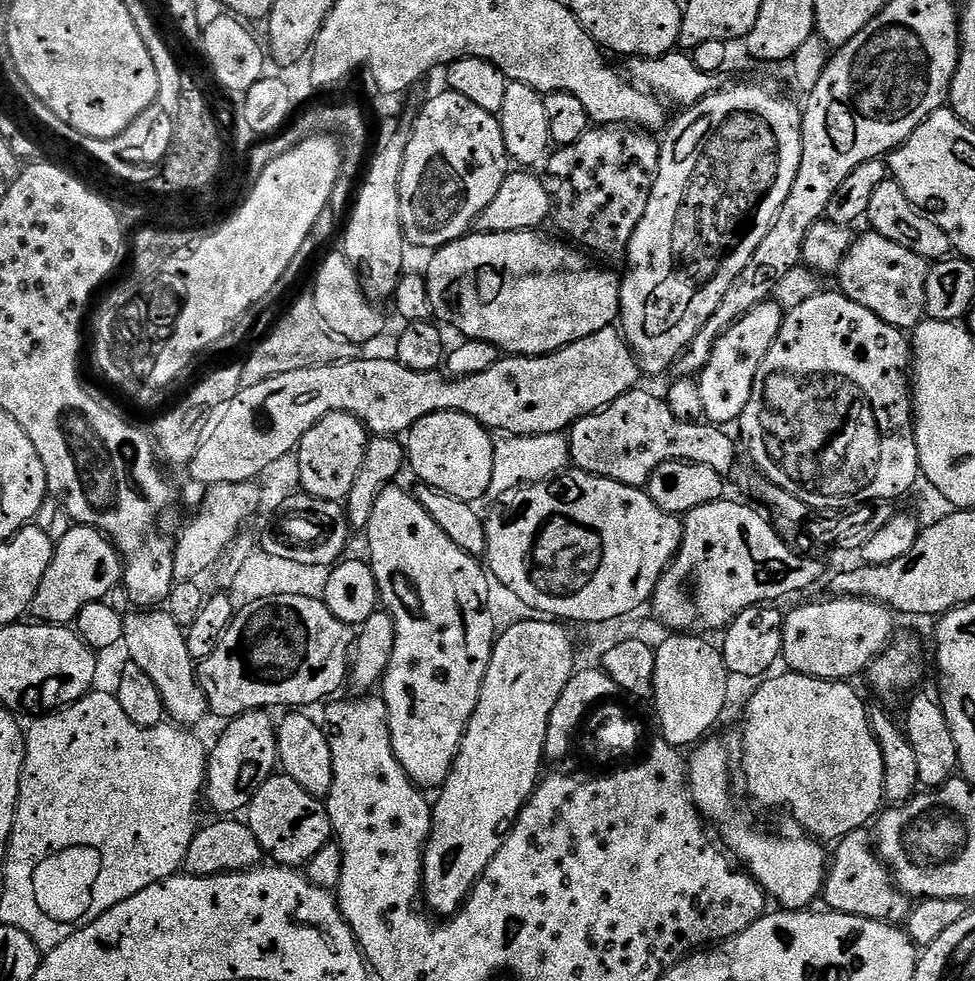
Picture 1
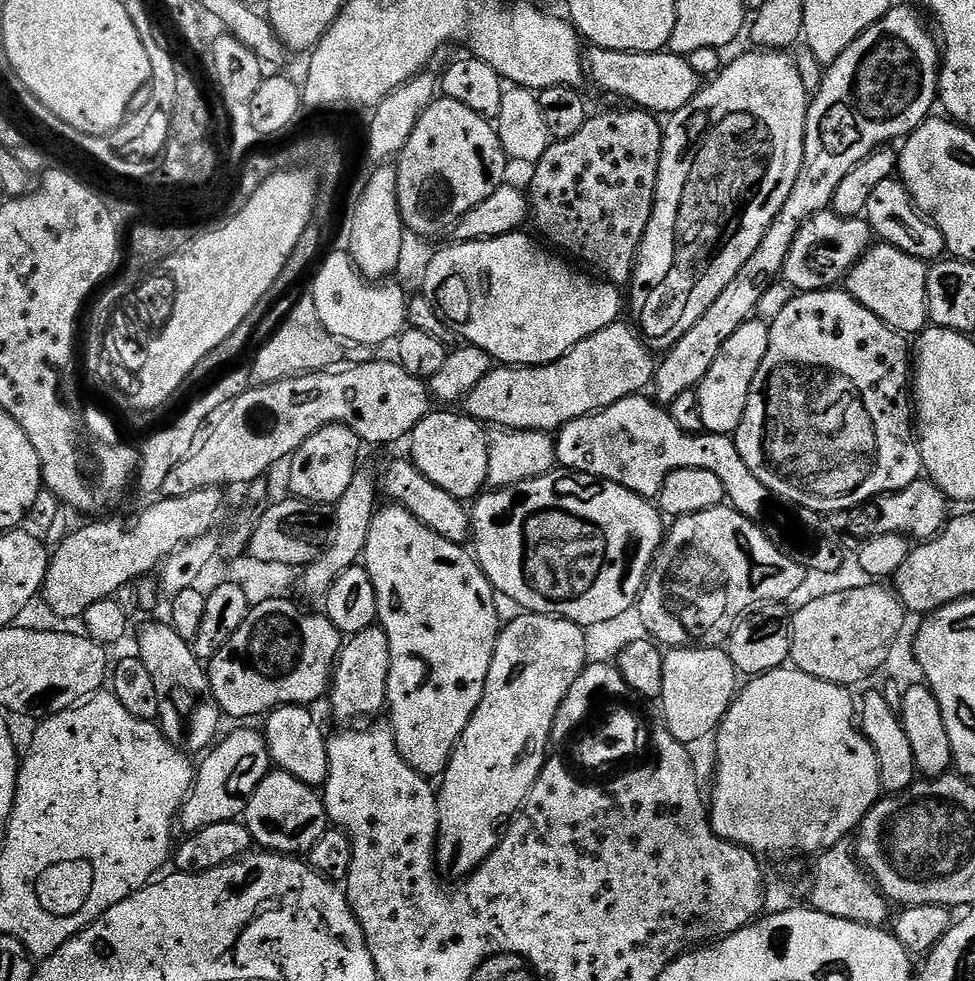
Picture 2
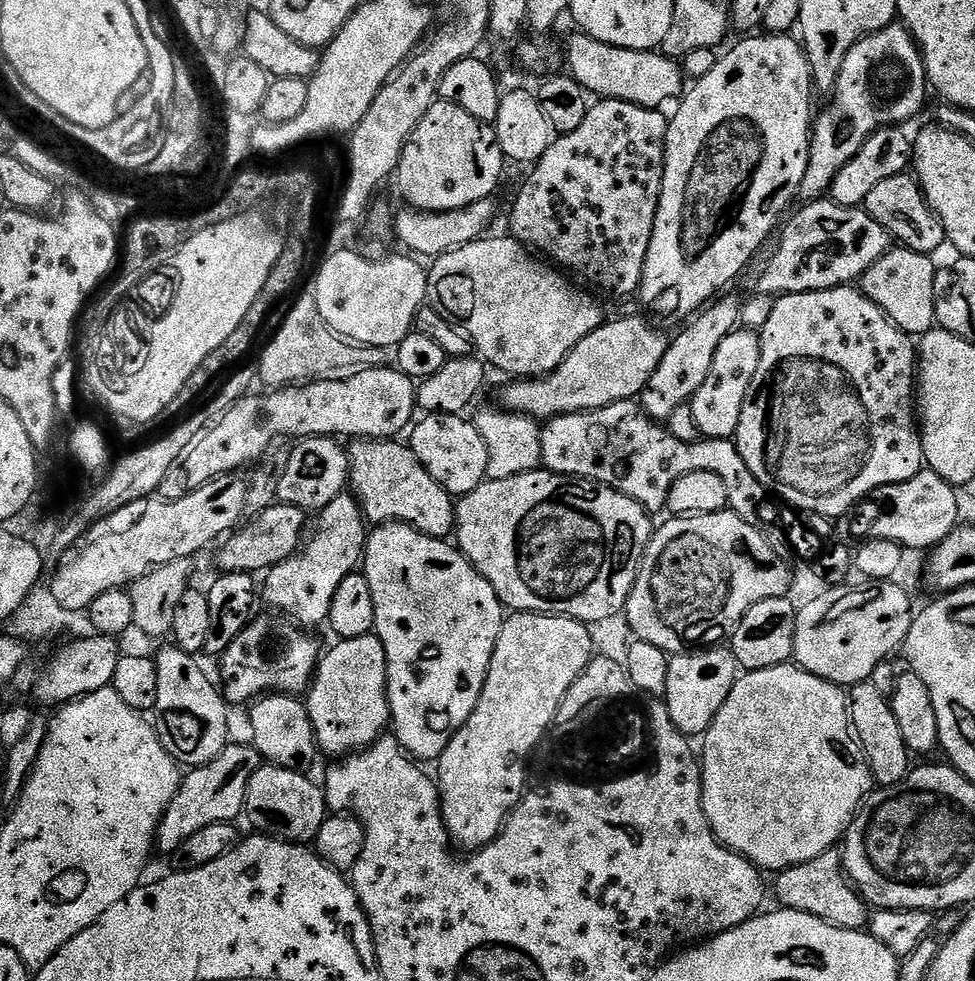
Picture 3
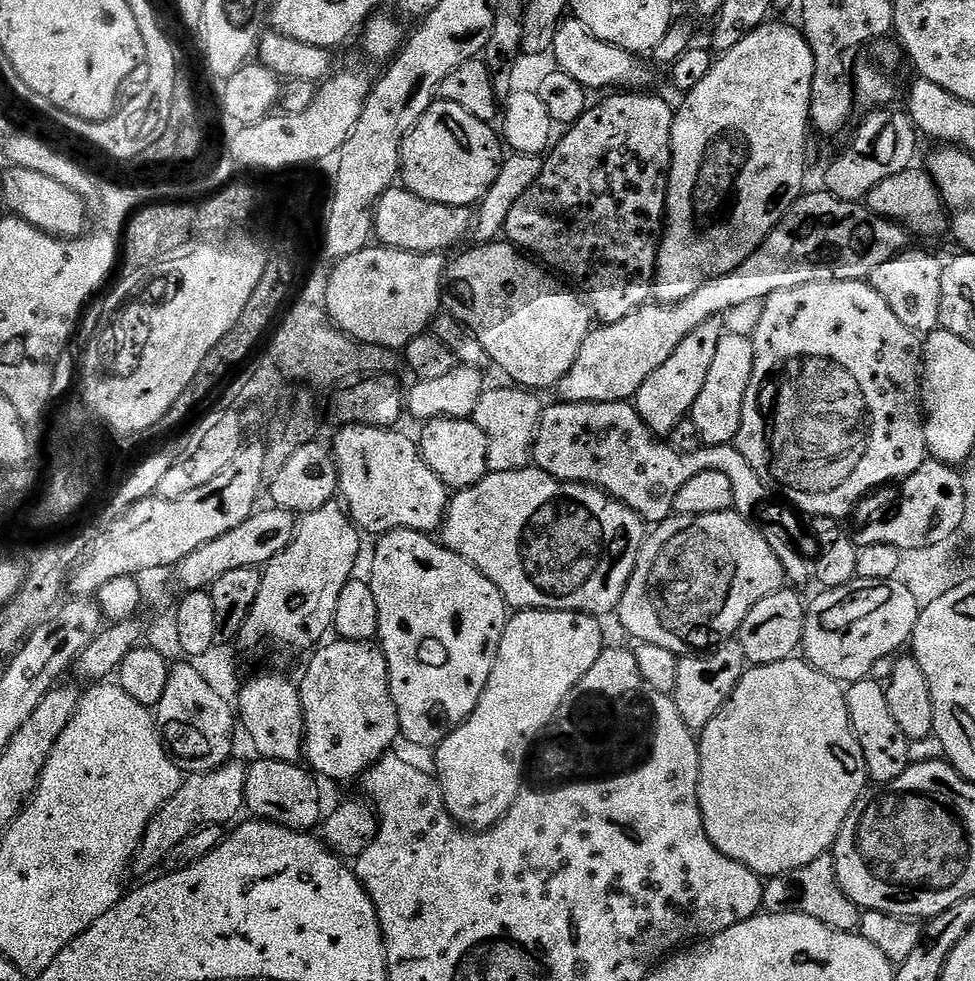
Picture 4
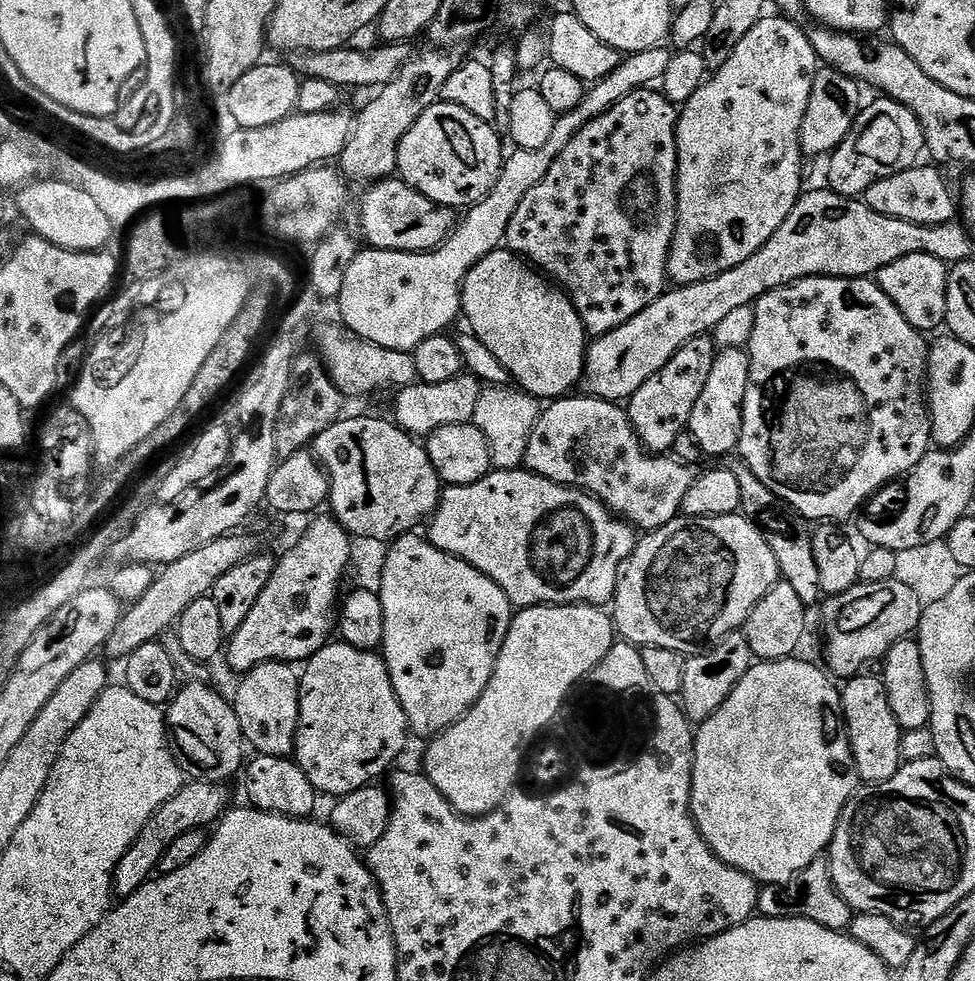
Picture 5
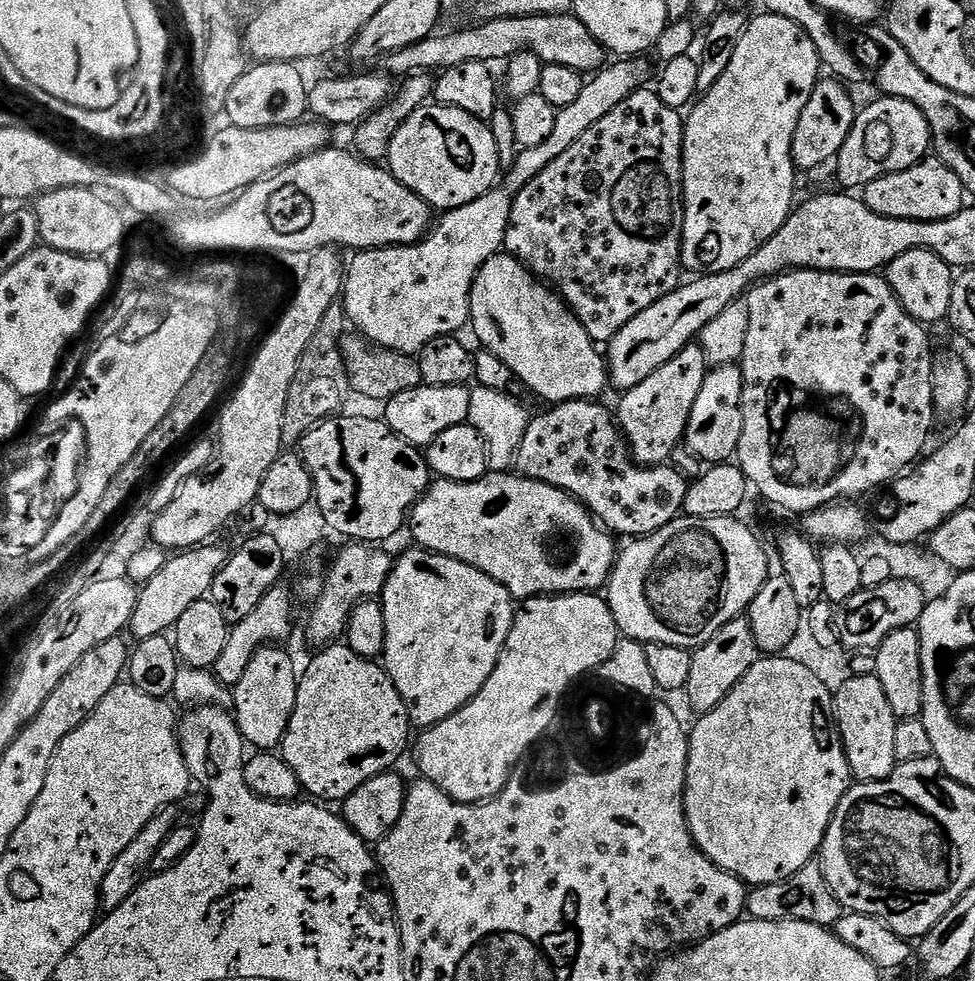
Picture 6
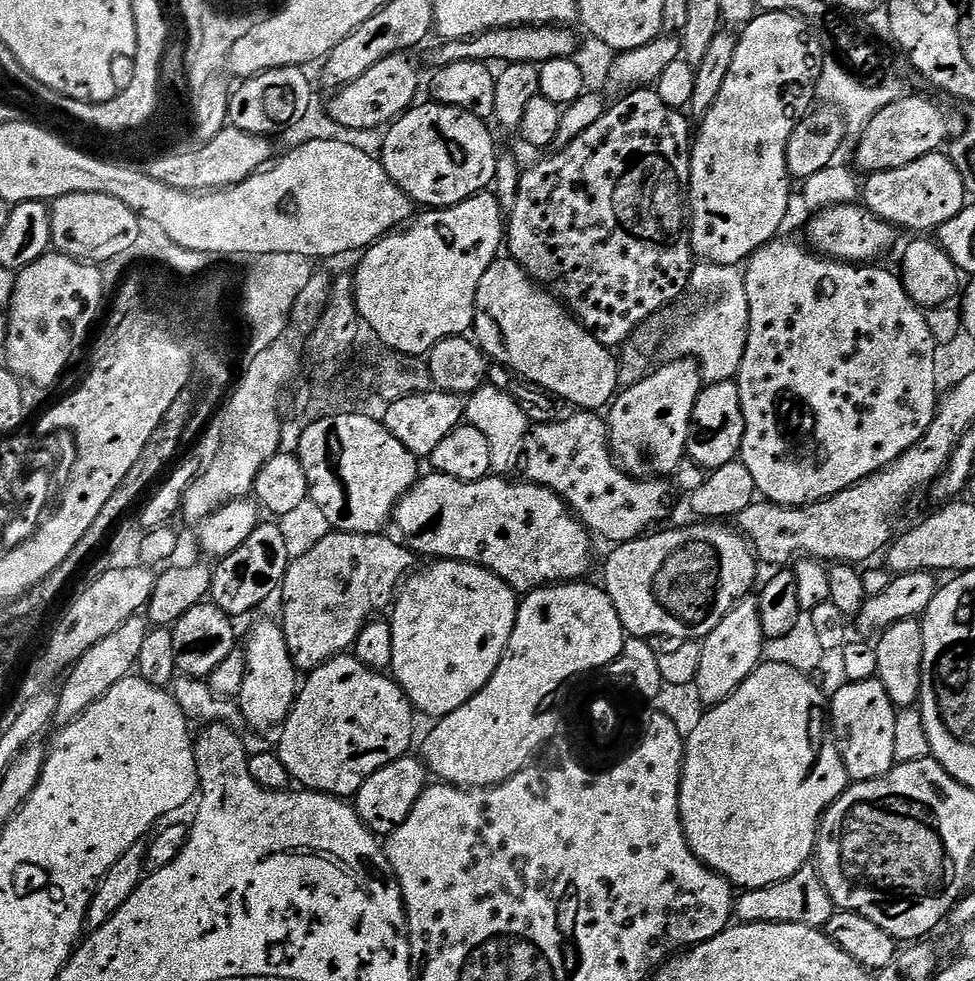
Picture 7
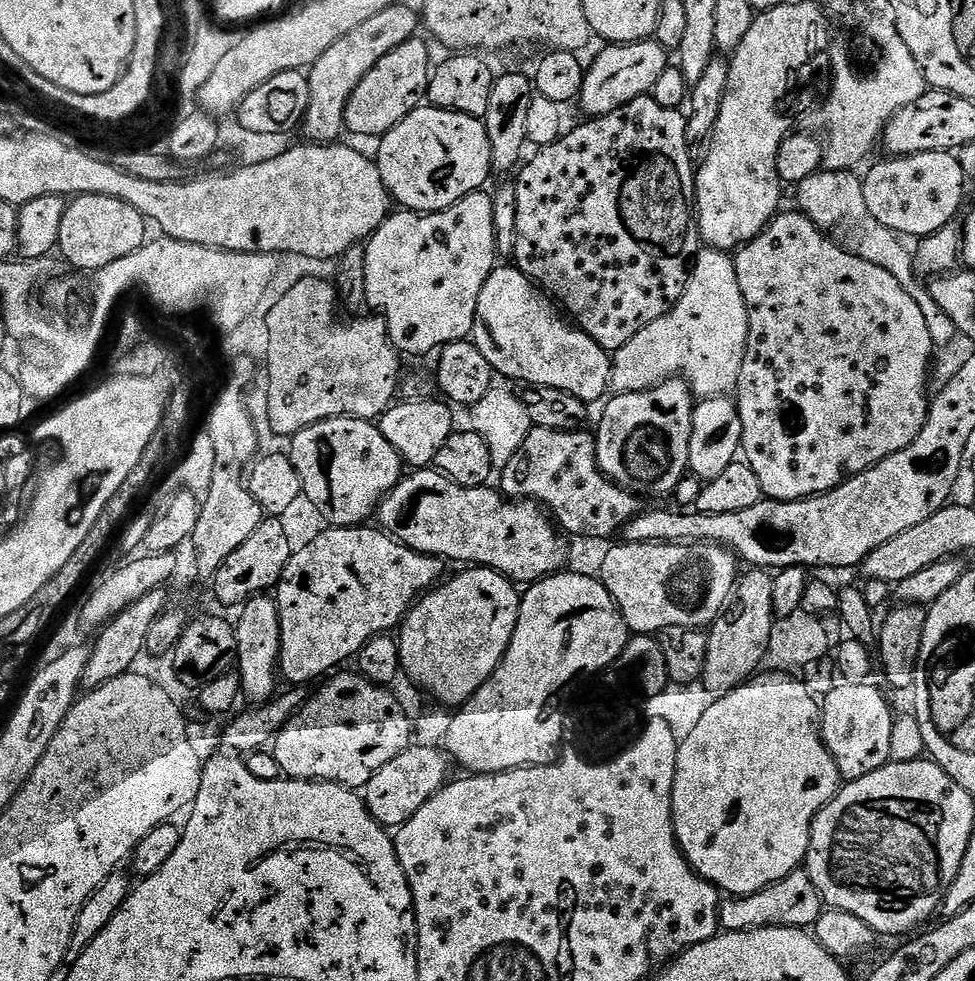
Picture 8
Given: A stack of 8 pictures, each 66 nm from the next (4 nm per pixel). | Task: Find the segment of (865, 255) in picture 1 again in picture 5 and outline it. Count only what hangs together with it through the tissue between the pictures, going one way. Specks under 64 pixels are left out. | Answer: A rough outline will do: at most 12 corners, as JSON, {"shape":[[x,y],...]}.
{"shape":[[910,254],[876,285],[922,333],[946,324],[949,265]]}

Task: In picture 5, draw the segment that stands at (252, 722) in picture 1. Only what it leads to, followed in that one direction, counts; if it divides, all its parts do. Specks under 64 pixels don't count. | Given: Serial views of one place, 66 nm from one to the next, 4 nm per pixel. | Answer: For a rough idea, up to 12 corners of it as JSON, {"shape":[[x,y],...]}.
{"shape":[[185,783],[122,854],[115,895],[134,894],[186,830],[215,825],[227,787]]}

